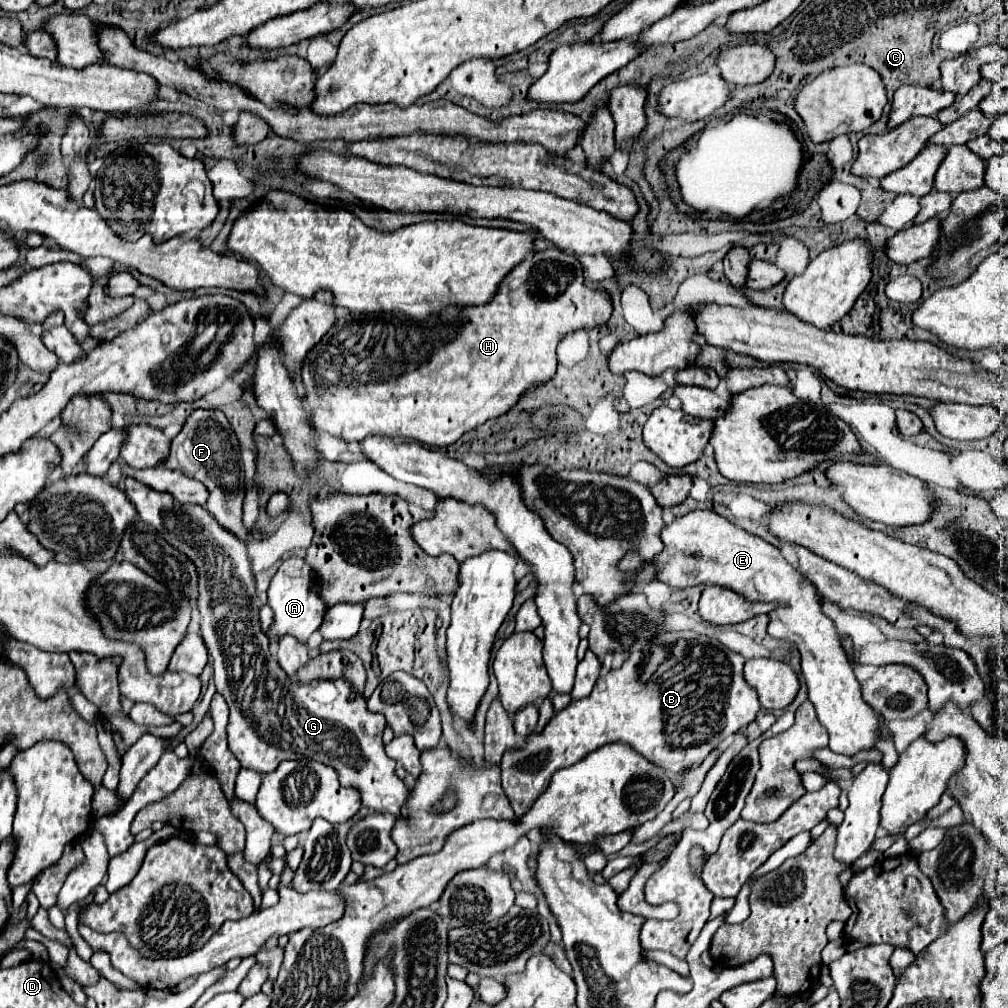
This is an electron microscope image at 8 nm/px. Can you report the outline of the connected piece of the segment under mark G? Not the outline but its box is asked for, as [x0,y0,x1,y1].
[122,477,410,819]

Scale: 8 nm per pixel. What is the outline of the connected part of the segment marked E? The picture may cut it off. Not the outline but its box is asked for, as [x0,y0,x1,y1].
[656,511,878,755]

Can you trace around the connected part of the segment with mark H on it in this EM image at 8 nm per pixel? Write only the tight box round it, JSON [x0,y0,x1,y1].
[302,249,612,445]

